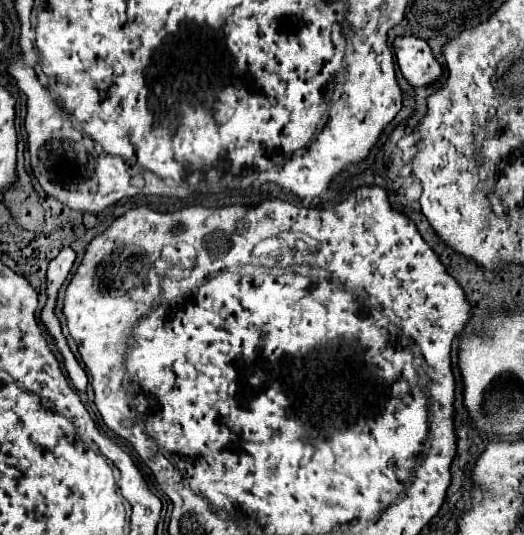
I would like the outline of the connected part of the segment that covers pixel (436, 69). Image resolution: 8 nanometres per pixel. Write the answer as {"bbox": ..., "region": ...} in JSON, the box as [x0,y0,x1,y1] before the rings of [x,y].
{"bbox":[393,35,441,87],"region":[[[413,35],[397,37],[393,41],[393,53],[409,85],[423,87],[441,77],[441,65],[433,57],[431,47],[427,45],[425,39]]]}

